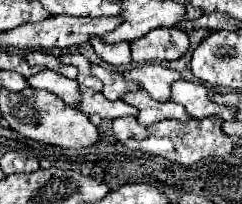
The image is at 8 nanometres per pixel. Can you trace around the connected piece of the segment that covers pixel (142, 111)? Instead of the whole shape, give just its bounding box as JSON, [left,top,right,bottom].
[122,90,190,126]

